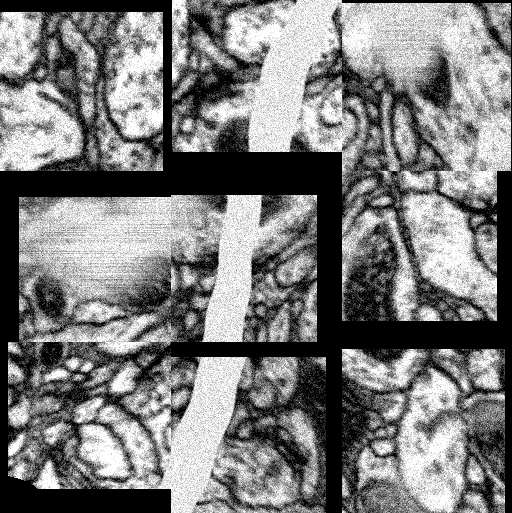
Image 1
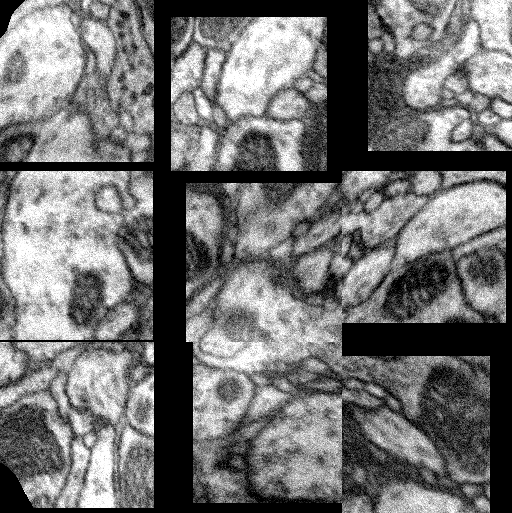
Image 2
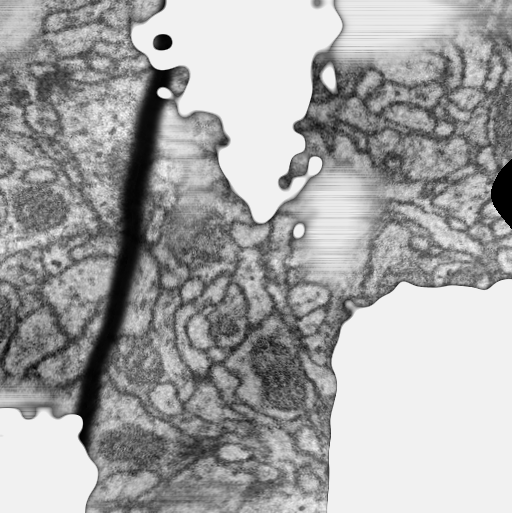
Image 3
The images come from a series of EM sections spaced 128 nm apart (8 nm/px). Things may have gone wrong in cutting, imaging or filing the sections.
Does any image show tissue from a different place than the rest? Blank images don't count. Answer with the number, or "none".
3

